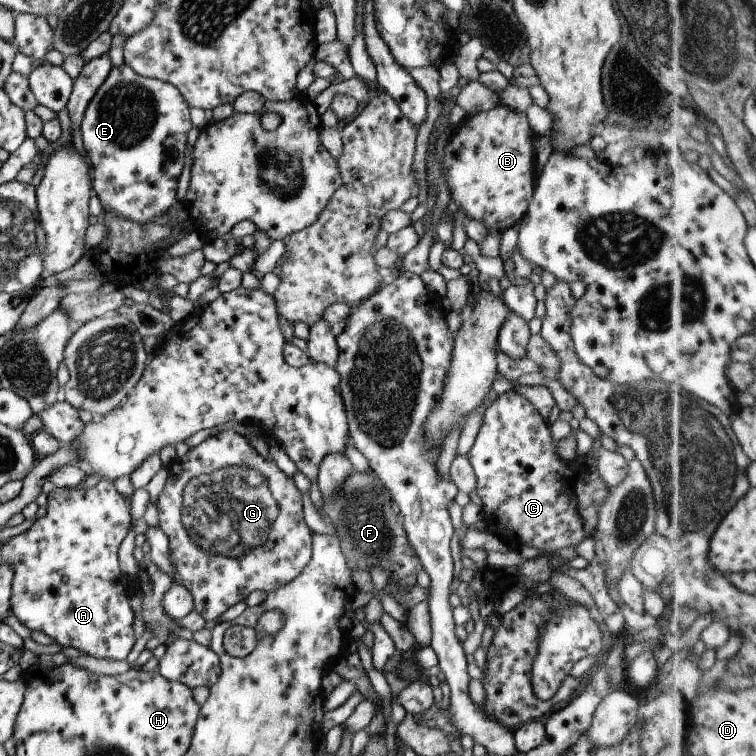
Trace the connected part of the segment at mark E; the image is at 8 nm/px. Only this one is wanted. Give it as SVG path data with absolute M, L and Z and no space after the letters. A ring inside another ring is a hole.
M123 63L120 66L111 67L109 74L105 77L105 80L99 85L99 88L95 91L95 94L91 96L87 108L83 114L83 118L80 124L81 132L81 142L86 152L87 156L90 158L90 164L93 172L93 177L91 181L91 187L95 196L99 199L99 204L101 204L101 212L113 212L115 216L119 218L127 218L129 220L135 220L137 224L147 224L151 220L161 216L163 212L166 212L168 208L176 201L175 199L175 189L177 188L176 182L181 172L181 167L183 166L183 156L189 149L185 136L191 128L191 121L189 118L189 107L187 103L183 100L179 91L167 82L163 82L157 79L147 78L135 74L127 64Z

